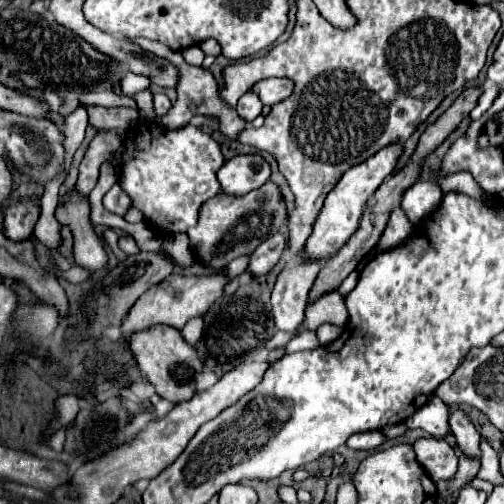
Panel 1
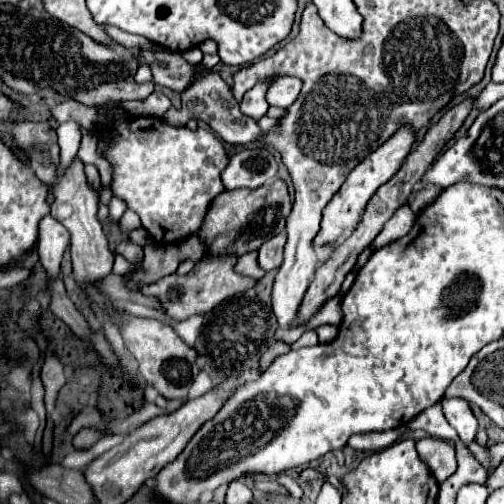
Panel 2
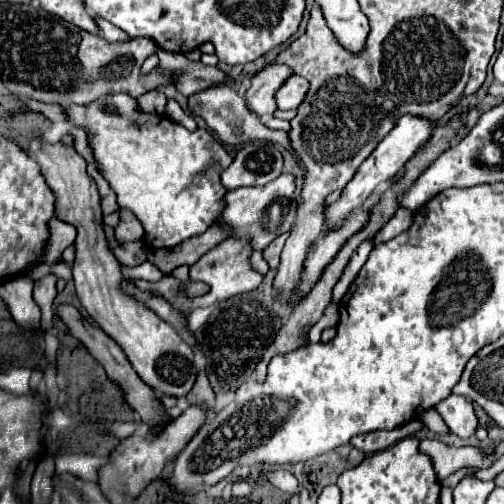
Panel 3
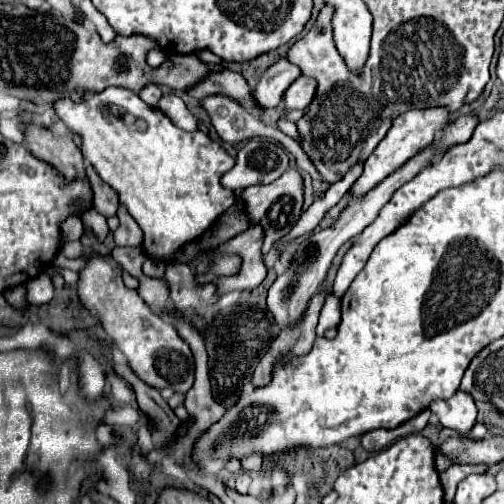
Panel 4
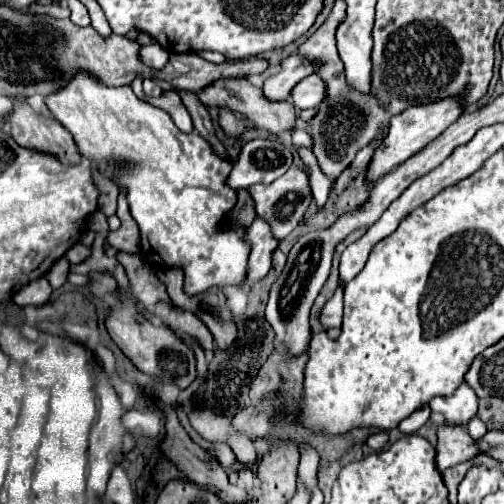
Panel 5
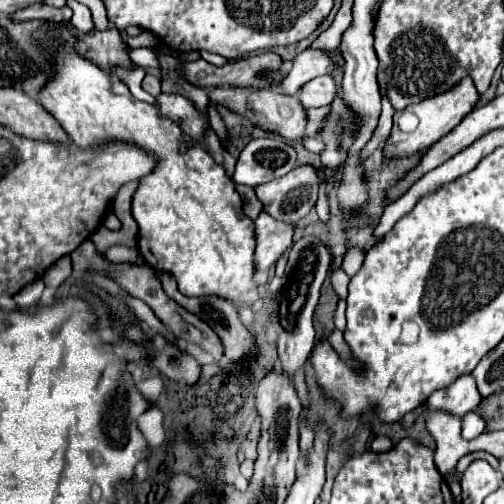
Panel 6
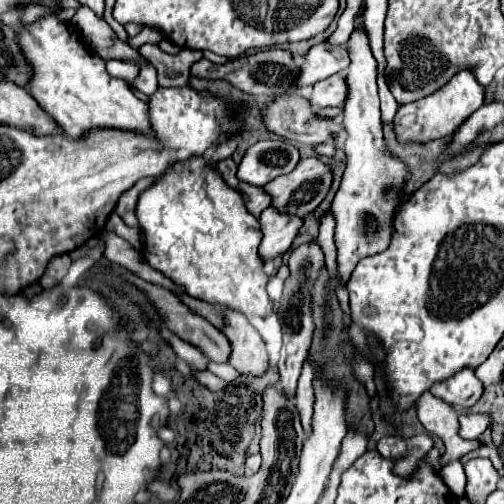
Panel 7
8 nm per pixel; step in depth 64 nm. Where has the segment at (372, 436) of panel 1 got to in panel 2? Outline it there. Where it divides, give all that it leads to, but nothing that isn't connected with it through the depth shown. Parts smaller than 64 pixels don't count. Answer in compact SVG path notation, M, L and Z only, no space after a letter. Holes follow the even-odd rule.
M396 428L396 430L386 430L386 432L366 432L366 434L356 434L348 440L348 446L354 450L362 450L362 452L374 452L374 450L382 450L390 444L394 444L400 434L404 434L408 428Z

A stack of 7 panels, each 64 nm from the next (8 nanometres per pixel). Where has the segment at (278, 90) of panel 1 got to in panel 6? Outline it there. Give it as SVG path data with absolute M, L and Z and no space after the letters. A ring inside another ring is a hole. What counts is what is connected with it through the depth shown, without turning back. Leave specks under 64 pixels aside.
M318 76L306 82L298 92L298 100L304 108L328 106L332 102L332 96L336 96L336 82L332 76Z

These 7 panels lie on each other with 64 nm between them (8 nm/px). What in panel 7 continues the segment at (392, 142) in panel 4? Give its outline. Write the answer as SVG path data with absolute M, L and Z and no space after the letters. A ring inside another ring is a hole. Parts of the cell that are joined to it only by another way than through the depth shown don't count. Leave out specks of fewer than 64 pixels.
M468 70L458 72L458 76L454 76L444 88L440 88L440 92L436 92L424 100L400 106L396 112L396 118L394 118L394 134L396 134L398 142L426 144L430 140L438 140L442 136L456 132L460 128L460 124L482 106L482 102L484 102L484 88L480 88L480 84L476 84L476 78Z

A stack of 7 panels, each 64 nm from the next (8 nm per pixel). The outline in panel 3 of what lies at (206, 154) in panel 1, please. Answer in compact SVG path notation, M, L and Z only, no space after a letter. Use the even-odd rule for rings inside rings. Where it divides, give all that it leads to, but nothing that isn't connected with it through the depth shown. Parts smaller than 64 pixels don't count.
M124 94L100 98L86 106L66 106L70 122L84 128L90 136L94 158L100 166L102 176L108 180L110 188L118 196L118 206L128 208L136 214L136 218L144 226L144 242L150 248L170 248L194 234L202 234L212 226L216 216L220 214L220 204L226 188L220 182L222 170L232 164L232 156L224 150L224 146L214 140L208 130L198 128L196 132L186 130L182 124L166 118L158 118L160 114L140 112L136 100Z

